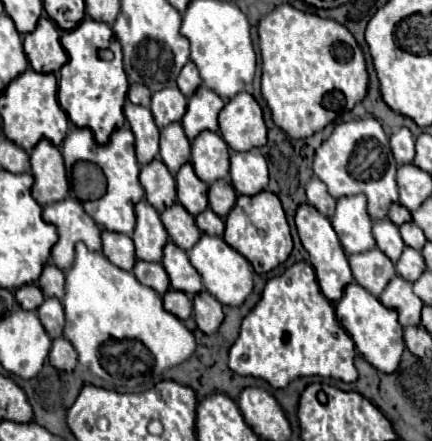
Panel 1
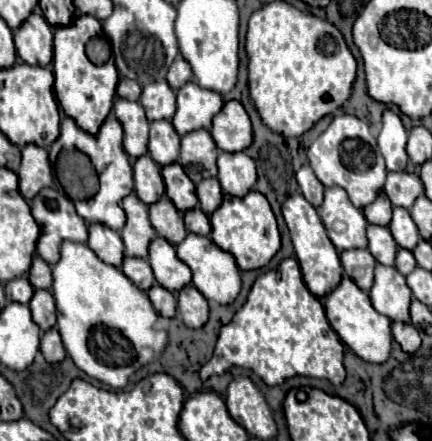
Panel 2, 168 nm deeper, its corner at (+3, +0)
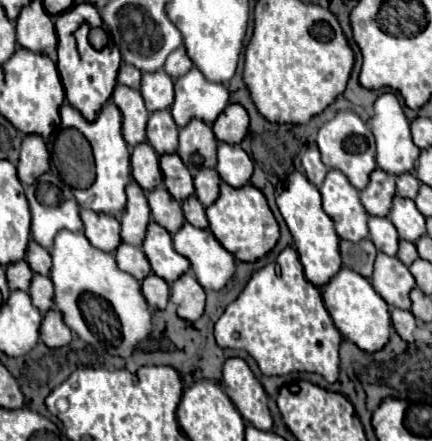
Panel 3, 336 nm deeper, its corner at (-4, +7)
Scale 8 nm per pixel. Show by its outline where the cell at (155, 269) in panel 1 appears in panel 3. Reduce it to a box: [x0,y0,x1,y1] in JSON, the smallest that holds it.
[115,242,151,280]

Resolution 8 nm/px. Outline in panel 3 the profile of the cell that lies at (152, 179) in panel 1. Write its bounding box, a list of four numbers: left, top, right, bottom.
[131,142,163,192]

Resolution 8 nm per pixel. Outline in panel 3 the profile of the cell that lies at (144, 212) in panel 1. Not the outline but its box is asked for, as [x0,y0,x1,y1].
[121,182,151,246]

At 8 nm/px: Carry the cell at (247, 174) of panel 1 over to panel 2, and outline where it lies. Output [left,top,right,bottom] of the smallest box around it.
[218,153,256,197]

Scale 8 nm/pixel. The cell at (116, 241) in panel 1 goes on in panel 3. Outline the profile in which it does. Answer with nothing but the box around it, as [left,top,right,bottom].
[81,210,121,252]

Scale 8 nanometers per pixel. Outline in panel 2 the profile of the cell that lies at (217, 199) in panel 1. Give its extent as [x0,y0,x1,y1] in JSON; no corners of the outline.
[196,179,222,215]

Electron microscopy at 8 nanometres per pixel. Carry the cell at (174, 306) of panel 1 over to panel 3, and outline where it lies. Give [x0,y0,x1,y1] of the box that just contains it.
[141,274,169,310]

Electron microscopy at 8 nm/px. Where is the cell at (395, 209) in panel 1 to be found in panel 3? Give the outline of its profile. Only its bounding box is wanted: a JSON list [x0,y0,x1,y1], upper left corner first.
[361,168,395,216]

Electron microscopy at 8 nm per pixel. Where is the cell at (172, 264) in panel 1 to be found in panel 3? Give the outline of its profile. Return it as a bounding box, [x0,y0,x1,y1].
[143,222,191,284]

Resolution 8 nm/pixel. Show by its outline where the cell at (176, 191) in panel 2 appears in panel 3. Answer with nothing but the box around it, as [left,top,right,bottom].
[159,154,195,202]

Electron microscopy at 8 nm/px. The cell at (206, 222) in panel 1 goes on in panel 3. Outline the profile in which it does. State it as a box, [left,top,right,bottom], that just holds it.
[183,196,207,228]

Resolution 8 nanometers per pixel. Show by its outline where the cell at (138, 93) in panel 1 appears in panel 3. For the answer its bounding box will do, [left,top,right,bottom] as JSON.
[117,64,141,90]

